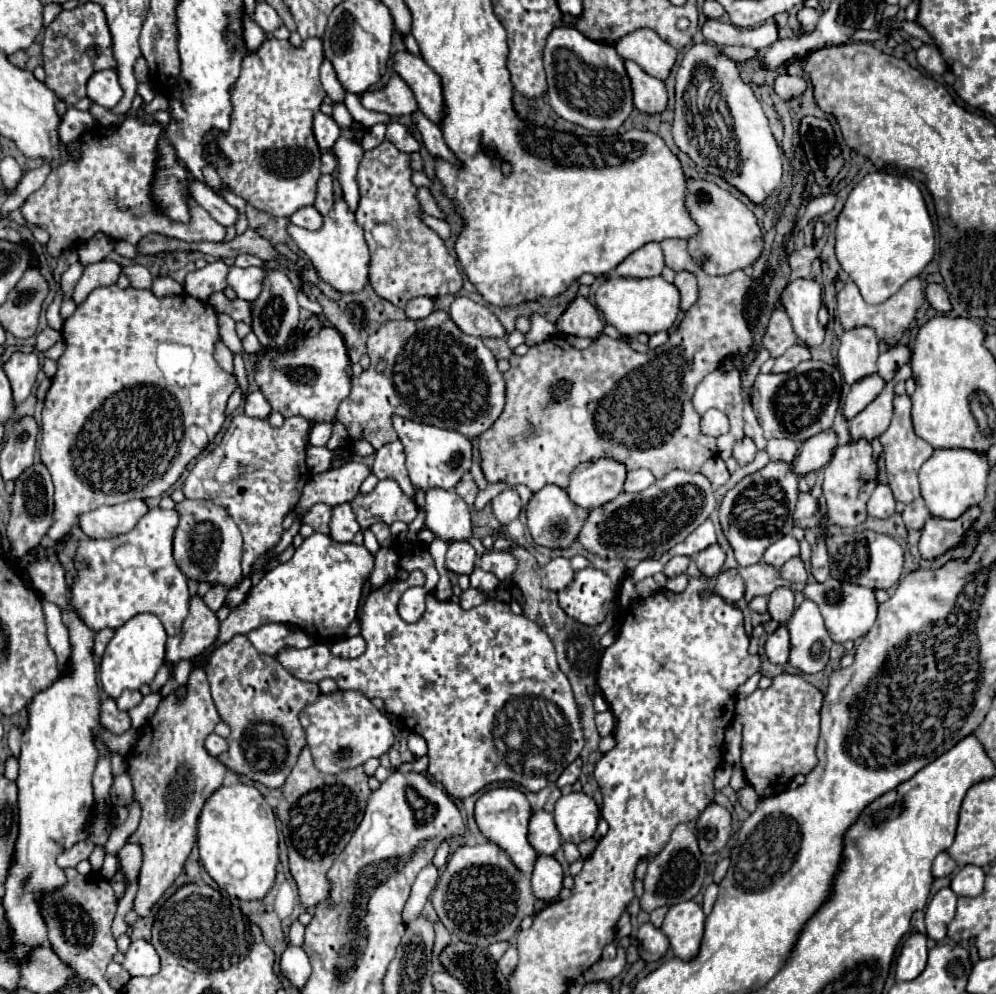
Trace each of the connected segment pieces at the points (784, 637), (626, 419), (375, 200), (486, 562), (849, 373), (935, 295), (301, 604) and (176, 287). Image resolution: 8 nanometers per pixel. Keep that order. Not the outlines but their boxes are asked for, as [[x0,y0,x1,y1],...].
[[764,627,790,665],[478,239,752,491],[356,141,464,309],[478,551,518,581],[838,327,878,385],[926,283,952,315],[200,533,374,667],[152,275,184,297]]

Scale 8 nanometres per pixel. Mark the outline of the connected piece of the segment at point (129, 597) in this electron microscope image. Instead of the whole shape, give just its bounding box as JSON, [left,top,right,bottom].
[70,507,190,635]

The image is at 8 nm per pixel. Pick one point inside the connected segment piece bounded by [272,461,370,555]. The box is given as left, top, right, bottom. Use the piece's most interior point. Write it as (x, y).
(335, 486)

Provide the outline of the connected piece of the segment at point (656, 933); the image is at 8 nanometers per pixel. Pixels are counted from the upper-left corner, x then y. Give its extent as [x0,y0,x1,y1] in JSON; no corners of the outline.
[638,923,668,963]

